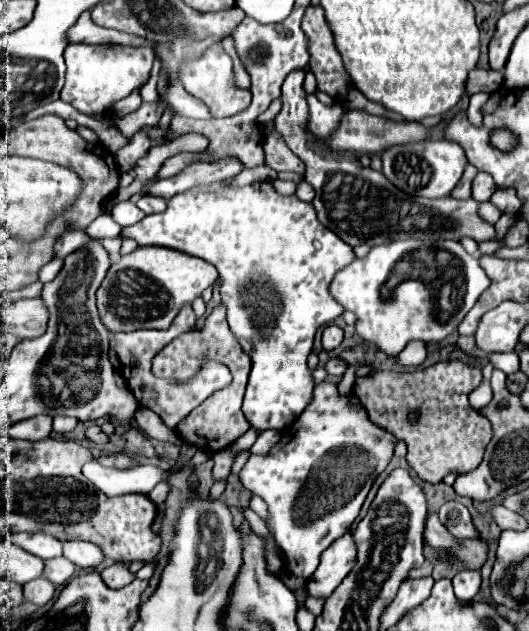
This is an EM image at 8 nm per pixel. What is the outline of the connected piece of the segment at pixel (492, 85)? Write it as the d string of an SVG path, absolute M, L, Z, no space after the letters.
M470 70L470 78L466 80L466 94L474 92L496 92L502 86L502 74L494 70Z

